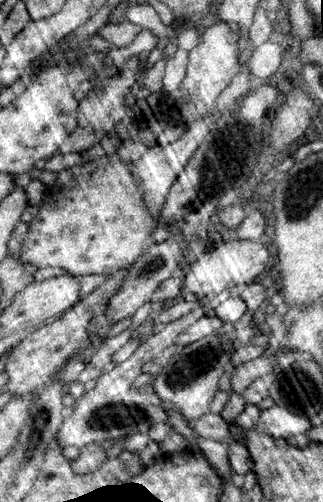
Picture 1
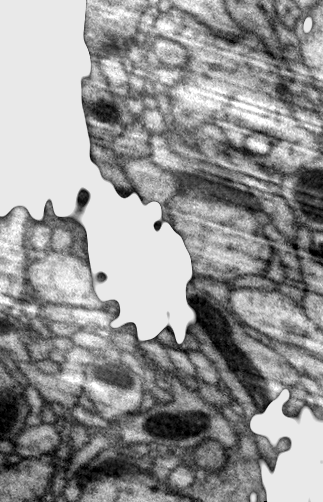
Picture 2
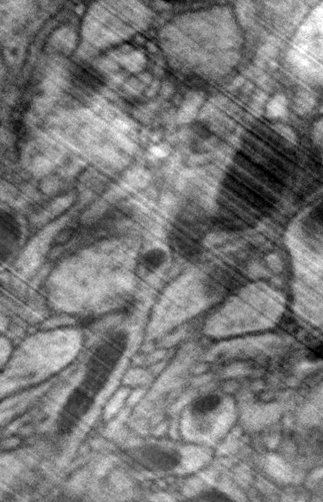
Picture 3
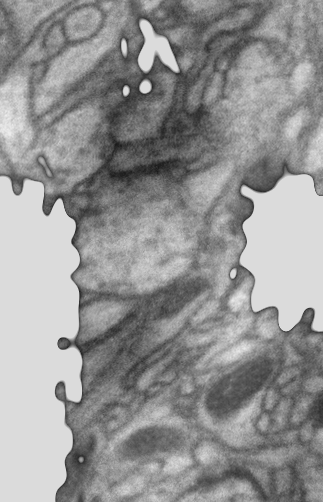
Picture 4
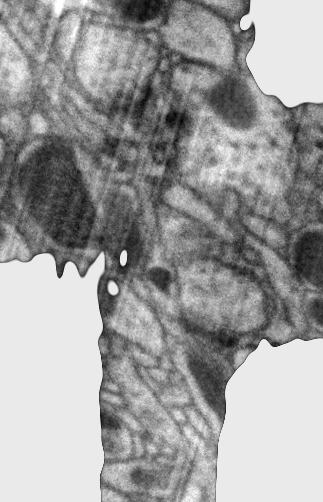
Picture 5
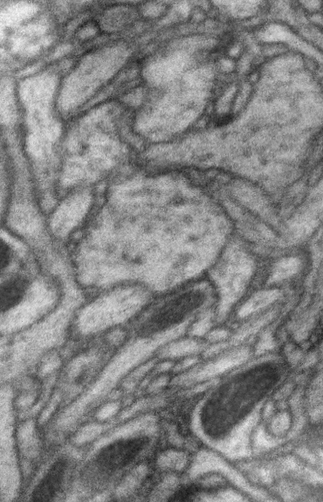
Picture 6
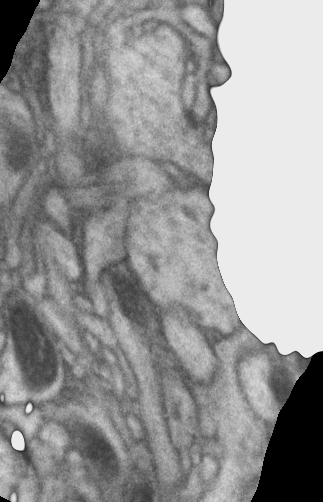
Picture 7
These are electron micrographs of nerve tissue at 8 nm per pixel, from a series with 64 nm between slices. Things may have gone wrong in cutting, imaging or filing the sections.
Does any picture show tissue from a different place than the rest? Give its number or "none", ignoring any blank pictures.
none

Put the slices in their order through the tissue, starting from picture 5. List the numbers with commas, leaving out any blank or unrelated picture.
5, 3, 2, 1, 4, 7, 6

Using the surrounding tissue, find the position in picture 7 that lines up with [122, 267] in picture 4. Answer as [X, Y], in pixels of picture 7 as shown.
[189, 291]

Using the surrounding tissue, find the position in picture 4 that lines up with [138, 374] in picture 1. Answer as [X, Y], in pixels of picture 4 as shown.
[182, 396]

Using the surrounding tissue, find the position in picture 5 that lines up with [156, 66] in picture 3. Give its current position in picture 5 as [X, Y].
[159, 84]

